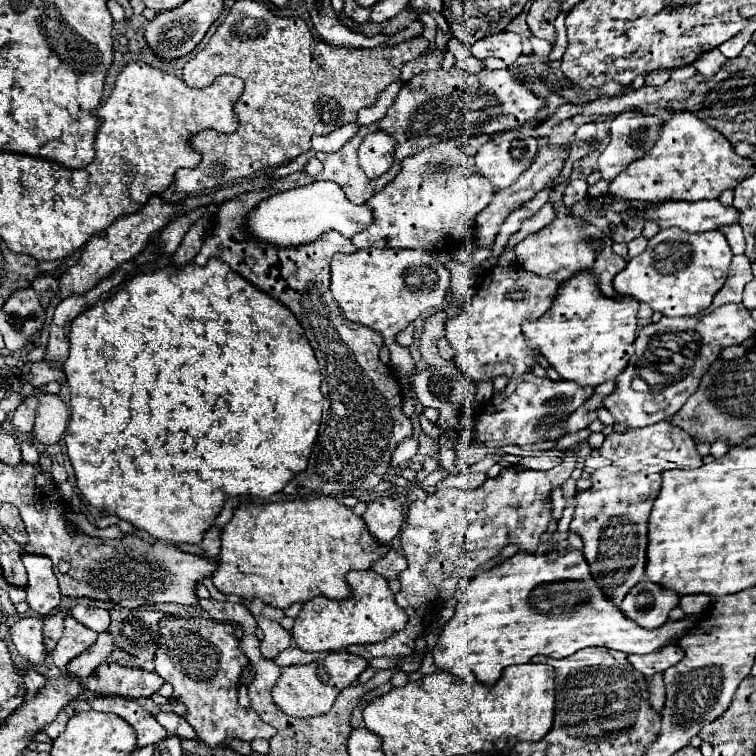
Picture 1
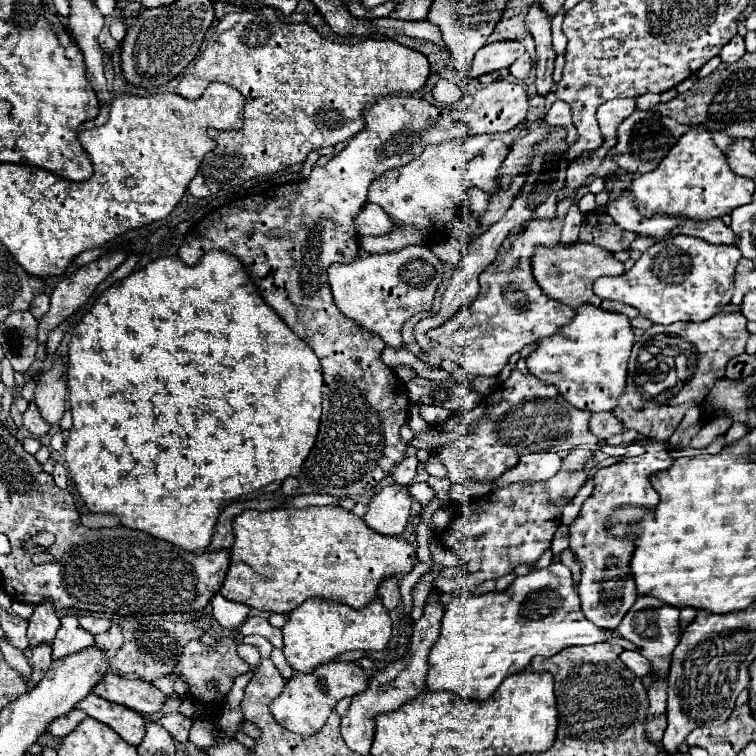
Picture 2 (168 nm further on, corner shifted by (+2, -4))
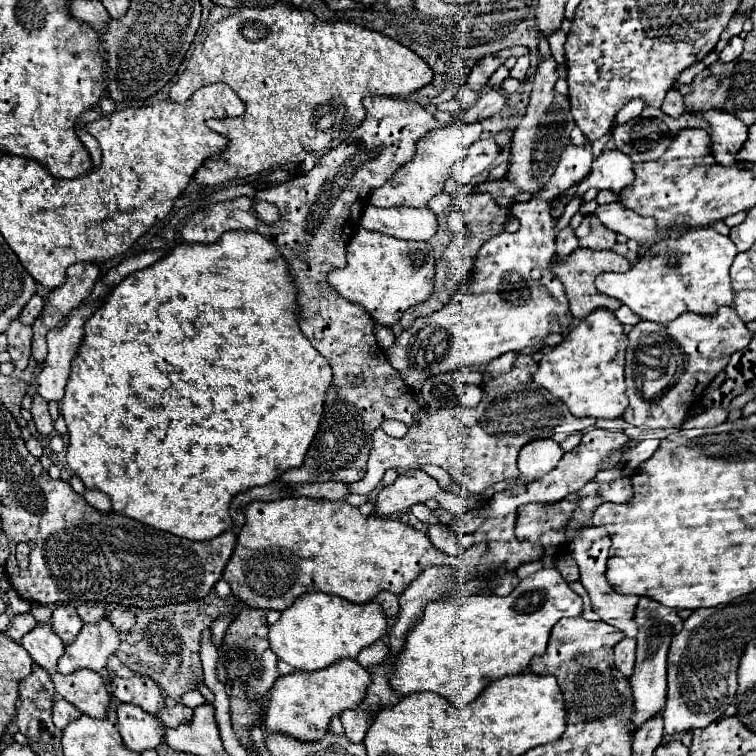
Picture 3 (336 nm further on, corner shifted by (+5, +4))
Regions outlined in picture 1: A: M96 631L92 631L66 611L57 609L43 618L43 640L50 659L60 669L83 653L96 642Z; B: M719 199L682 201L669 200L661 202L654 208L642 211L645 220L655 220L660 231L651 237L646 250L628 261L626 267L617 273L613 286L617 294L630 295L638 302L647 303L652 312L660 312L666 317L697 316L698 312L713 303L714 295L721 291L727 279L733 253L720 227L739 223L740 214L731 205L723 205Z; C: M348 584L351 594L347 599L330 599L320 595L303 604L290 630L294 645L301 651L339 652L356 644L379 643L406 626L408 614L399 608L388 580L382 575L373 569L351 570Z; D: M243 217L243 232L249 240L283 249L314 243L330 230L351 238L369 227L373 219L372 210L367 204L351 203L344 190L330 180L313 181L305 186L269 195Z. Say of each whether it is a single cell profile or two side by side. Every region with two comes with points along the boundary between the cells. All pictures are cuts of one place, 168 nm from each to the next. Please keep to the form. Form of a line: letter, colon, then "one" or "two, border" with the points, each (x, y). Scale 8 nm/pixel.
A: two, border (68, 613), (63, 621), (63, 630), (59, 639), (50, 653)
B: two, border (661, 229), (675, 226), (688, 232), (704, 232), (716, 228), (718, 230)
C: one
D: one

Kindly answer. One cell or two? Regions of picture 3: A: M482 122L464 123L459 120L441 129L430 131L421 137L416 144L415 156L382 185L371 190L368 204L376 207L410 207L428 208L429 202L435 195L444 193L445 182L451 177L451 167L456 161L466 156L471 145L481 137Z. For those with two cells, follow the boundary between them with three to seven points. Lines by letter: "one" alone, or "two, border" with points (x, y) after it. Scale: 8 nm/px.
A: one

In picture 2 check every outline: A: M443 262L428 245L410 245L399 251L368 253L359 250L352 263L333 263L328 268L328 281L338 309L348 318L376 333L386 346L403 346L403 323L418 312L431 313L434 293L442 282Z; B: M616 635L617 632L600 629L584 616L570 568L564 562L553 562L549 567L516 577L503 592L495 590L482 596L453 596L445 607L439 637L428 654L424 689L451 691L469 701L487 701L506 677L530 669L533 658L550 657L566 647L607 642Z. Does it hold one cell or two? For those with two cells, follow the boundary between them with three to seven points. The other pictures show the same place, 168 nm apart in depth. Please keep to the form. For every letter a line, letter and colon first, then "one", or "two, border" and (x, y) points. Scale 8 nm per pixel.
A: one
B: one

